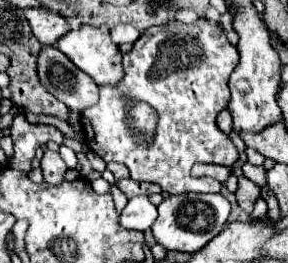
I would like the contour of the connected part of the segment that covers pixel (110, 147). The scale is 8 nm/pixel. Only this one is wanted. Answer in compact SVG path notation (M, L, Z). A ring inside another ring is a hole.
M197 19L191 25L181 25L179 21L167 23L165 27L149 27L141 33L135 41L133 49L123 55L125 77L117 87L99 87L99 103L89 107L81 113L83 117L83 139L85 145L97 153L105 163L117 161L123 163L135 181L149 181L161 185L163 191L171 195L185 195L185 193L219 193L221 185L215 185L213 179L191 177L191 167L195 163L217 163L231 167L233 161L233 141L223 135L215 123L219 111L227 107L230 100L228 87L229 75L237 67L239 51L233 47L227 37L223 35L217 21ZM135 101L149 103L159 113L159 127L153 143L146 143L140 135L131 130L127 124L127 105Z

